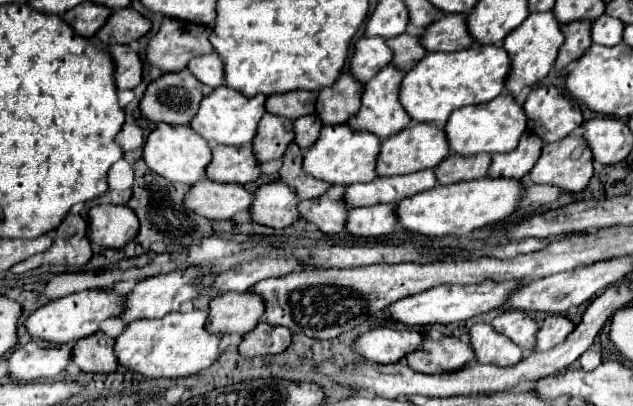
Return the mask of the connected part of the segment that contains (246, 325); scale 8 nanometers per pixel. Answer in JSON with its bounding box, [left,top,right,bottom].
[208,290,264,334]

